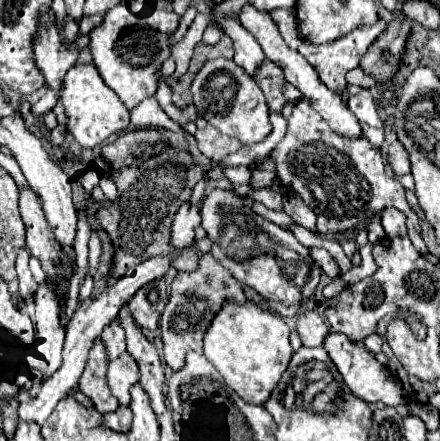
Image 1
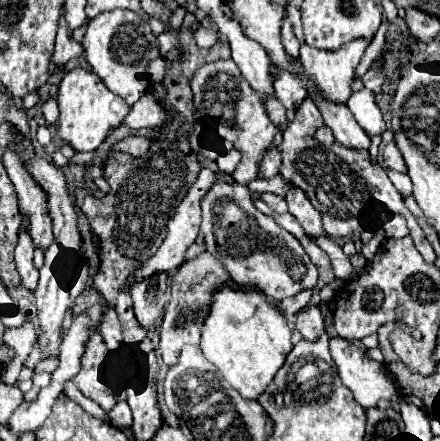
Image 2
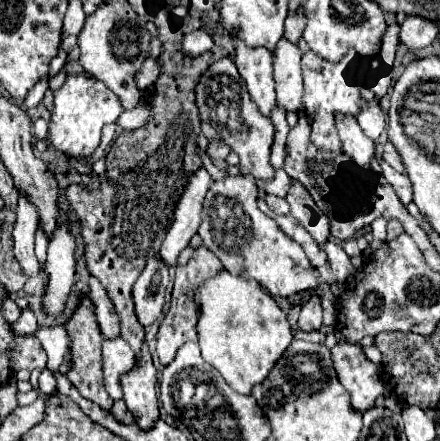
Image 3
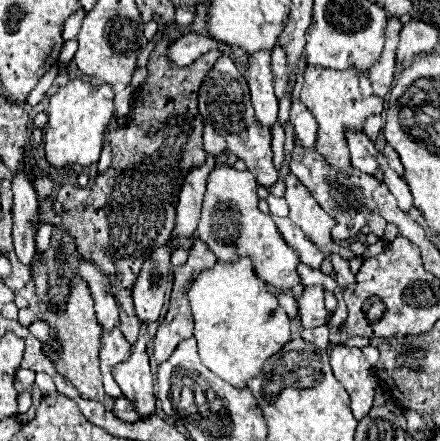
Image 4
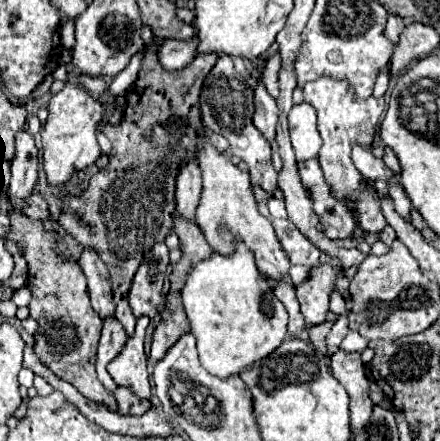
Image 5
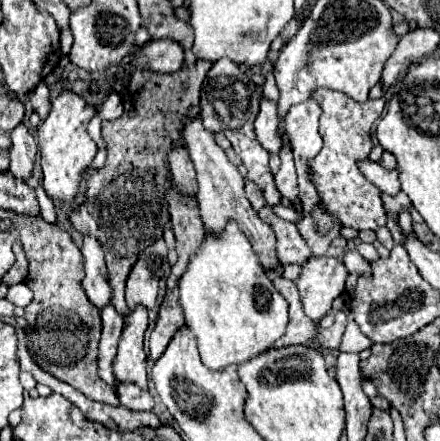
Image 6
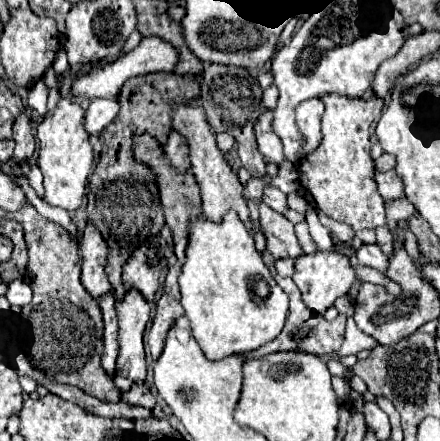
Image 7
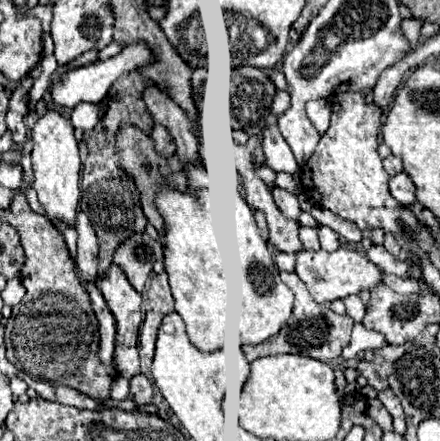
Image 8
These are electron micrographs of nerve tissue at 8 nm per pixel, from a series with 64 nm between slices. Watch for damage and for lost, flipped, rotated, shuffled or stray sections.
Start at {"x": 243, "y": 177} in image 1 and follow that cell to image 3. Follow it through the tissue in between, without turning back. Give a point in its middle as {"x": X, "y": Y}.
{"x": 224, "y": 101}

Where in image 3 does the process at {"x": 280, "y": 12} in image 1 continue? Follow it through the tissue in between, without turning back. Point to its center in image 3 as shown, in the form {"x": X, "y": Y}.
{"x": 288, "y": 57}

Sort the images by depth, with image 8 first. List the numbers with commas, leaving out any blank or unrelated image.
8, 7, 6, 5, 4, 3, 2, 1

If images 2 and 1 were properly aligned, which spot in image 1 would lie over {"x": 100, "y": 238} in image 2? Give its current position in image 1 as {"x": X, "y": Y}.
{"x": 100, "y": 238}

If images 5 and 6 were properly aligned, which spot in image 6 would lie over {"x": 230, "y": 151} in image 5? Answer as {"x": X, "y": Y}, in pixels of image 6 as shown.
{"x": 230, "y": 151}

